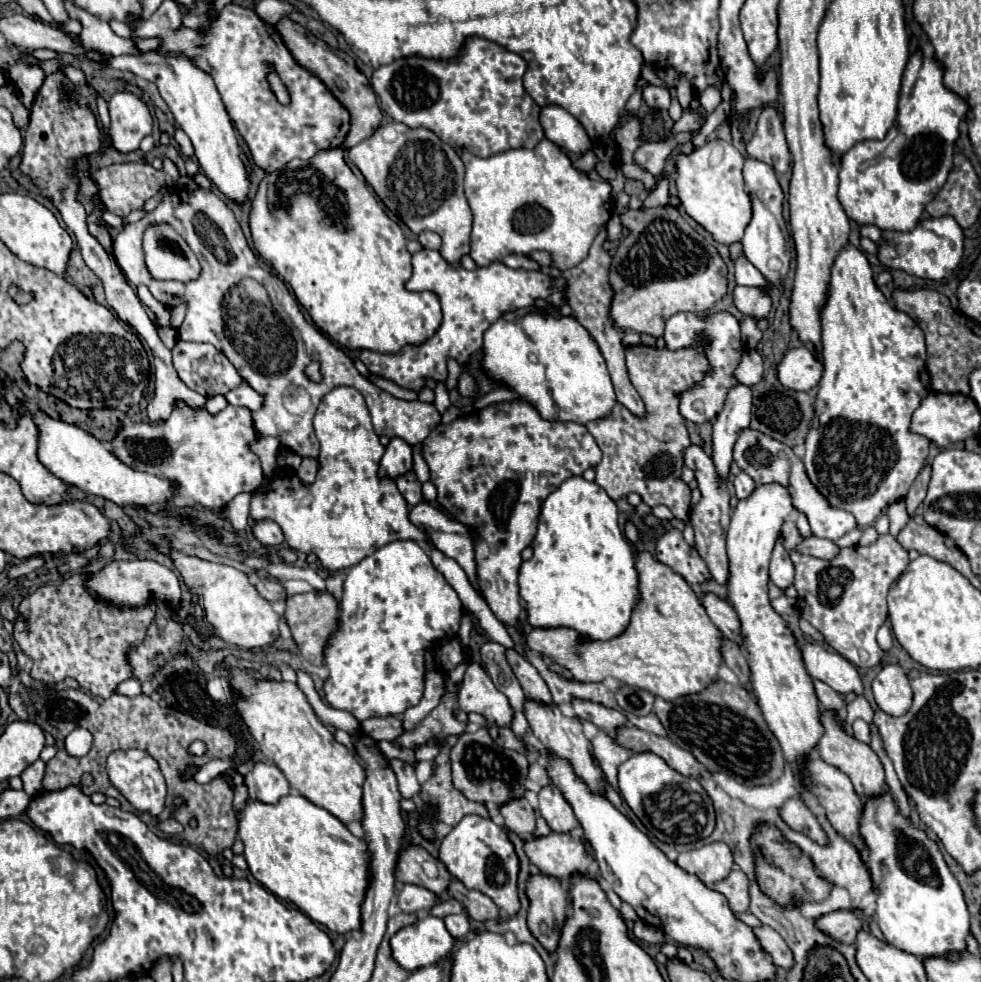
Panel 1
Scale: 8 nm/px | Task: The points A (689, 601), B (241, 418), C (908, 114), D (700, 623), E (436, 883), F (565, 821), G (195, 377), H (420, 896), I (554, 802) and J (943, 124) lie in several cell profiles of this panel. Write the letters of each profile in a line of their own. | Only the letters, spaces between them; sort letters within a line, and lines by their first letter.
A D
B
C J
E
F I
G
H

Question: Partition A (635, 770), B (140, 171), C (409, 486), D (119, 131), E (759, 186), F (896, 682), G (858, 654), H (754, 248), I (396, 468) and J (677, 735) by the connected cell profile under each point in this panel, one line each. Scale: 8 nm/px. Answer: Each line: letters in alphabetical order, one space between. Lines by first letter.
A
B
C
D
E H
F
G
I
J

